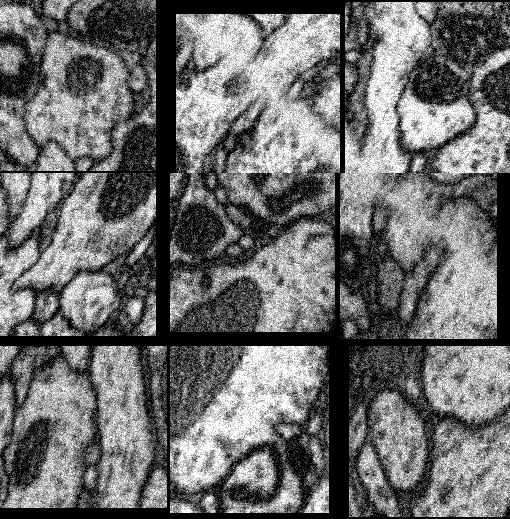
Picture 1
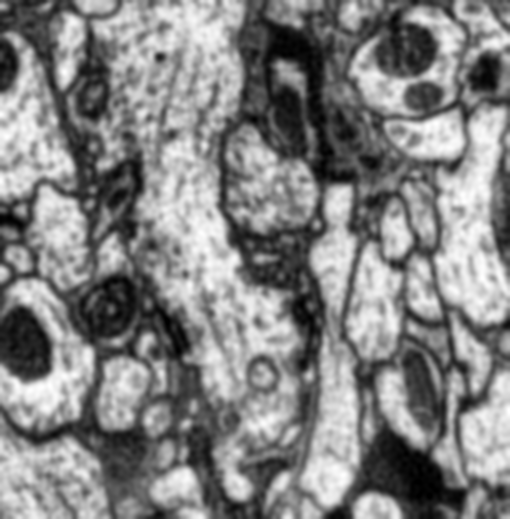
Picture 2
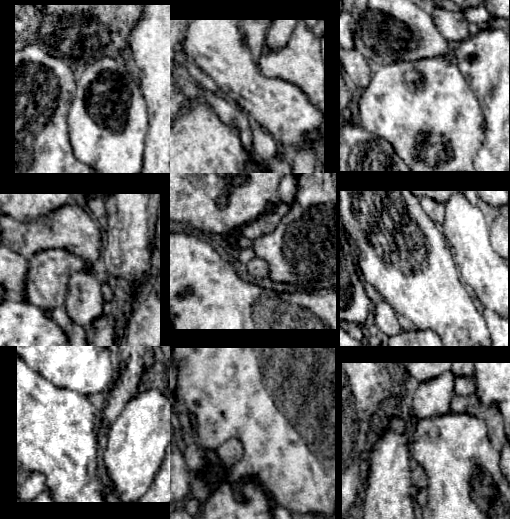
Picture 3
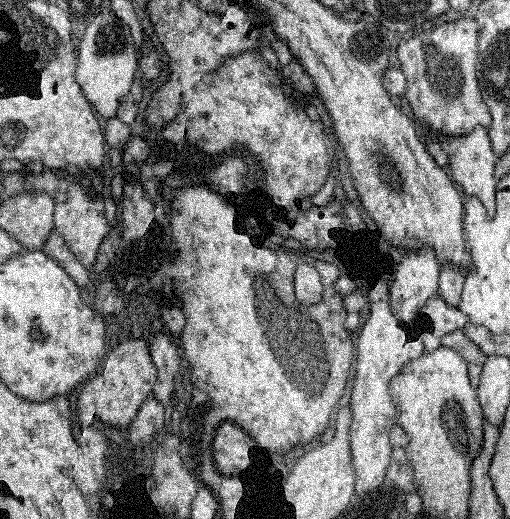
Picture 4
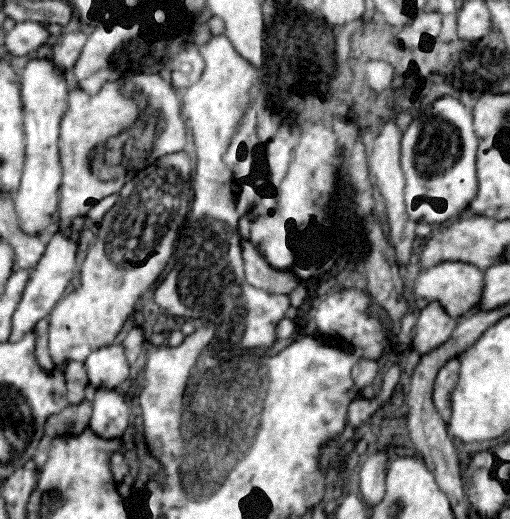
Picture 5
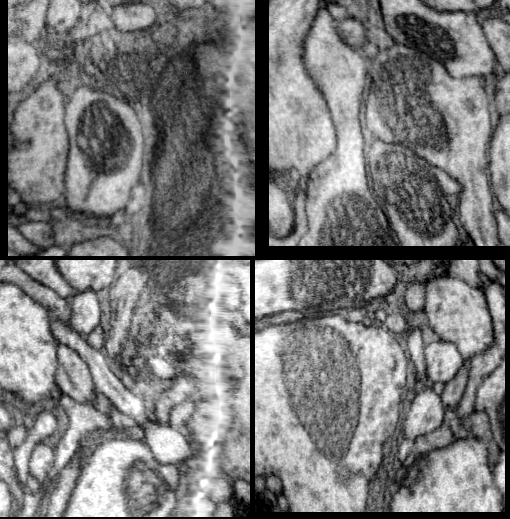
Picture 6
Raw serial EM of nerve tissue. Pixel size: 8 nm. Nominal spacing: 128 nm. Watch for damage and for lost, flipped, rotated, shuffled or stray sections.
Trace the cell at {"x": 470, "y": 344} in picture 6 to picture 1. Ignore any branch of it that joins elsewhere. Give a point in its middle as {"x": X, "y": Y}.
{"x": 114, "y": 205}

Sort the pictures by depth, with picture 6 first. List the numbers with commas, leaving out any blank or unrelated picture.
6, 5, 3, 1, 4, 2

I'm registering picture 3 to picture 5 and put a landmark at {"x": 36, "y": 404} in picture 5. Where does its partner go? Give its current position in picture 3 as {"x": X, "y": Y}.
{"x": 506, "y": 411}

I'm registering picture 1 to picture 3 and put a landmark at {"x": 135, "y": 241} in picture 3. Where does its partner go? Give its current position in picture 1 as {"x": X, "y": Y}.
{"x": 345, "y": 201}

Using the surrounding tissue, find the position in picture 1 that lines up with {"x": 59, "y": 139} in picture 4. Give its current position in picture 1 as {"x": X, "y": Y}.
{"x": 473, "y": 155}

